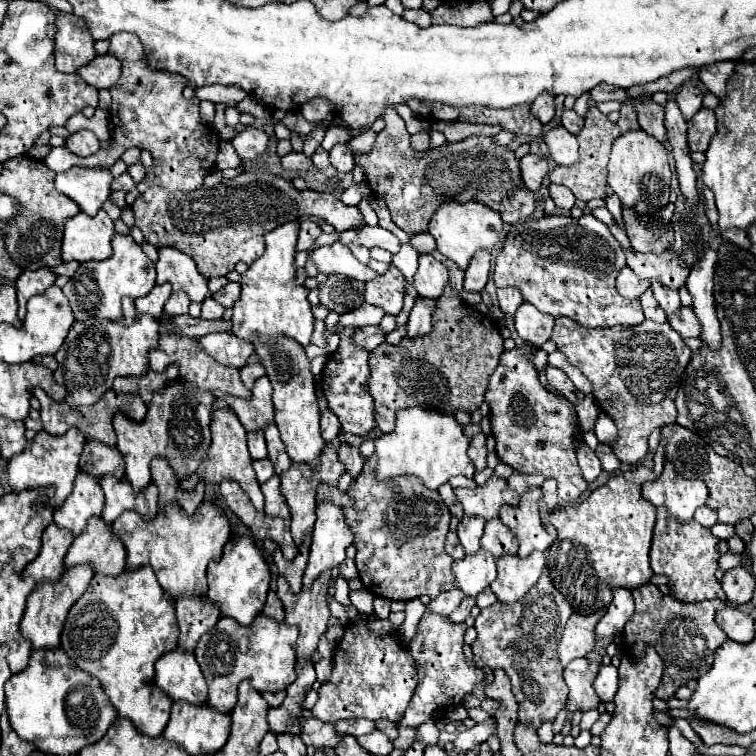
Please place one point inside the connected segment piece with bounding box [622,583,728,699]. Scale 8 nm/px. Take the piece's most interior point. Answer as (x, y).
(685, 636)

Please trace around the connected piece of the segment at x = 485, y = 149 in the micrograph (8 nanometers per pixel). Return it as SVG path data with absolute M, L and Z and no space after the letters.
M386 109L386 129L378 133L370 153L354 153L356 163L364 171L374 197L384 199L392 221L406 233L428 233L428 223L438 205L446 201L476 201L502 215L504 223L528 219L536 209L534 193L522 185L518 159L502 145L494 145L492 137L468 137L458 143L444 143L438 149L414 153L410 149L410 133L404 129L402 117L394 109Z

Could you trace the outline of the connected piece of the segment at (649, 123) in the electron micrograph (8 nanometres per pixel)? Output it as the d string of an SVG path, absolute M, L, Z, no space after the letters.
M634 99L636 105L636 113L638 113L638 121L640 127L652 135L654 139L658 139L660 143L666 141L666 129L664 129L664 117L662 117L662 107L656 105L654 101L642 103L640 99Z

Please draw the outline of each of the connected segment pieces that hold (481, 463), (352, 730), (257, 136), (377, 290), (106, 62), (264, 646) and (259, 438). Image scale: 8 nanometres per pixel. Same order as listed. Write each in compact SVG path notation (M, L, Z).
M472 423L464 427L464 435L470 441L468 457L472 459L476 471L482 471L486 467L486 437L484 437L482 429L478 425L472 425Z
M344 719L344 721L338 721L334 727L336 727L338 733L354 735L354 737L368 735L370 731L376 729L374 727L374 721L370 721L370 719Z
M246 127L244 131L236 133L236 137L232 139L232 145L244 161L254 161L258 155L262 155L266 151L268 135L262 129Z
M390 267L384 275L378 277L378 281L366 285L364 295L366 303L382 307L386 315L398 315L404 301L404 275L396 267Z
M100 55L94 61L90 61L90 65L82 67L78 75L98 91L110 89L120 79L120 61L114 55Z
M266 615L254 619L250 627L242 627L234 619L222 617L194 649L194 657L208 683L208 705L220 713L230 713L236 705L238 683L244 679L252 681L252 687L260 693L286 689L296 679L296 639L298 629L270 621Z
M248 433L248 451L252 459L266 459L264 433Z

